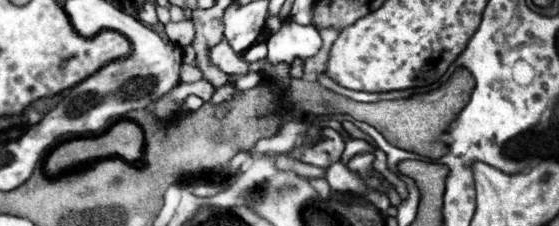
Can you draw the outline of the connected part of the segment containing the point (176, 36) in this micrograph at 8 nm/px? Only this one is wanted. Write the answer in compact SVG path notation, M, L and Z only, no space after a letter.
M181 20L181 22L175 22L175 24L169 22L165 26L165 32L167 32L169 40L173 44L179 44L179 46L187 46L195 38L195 26L193 26L191 20Z

